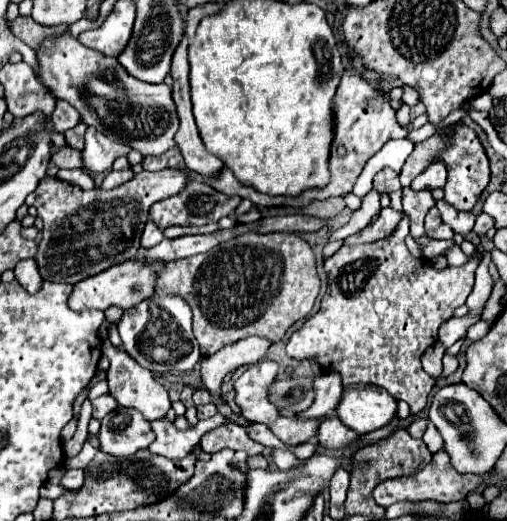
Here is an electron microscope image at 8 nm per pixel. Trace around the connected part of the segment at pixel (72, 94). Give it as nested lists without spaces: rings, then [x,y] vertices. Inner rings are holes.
[[[71,33],[47,37],[35,49],[37,75],[43,85],[57,97],[69,101],[81,115],[81,121],[95,127],[109,139],[125,143],[143,155],[161,155],[175,147],[177,109],[171,97],[171,87],[165,83],[151,85],[133,79],[115,57],[101,55],[81,45]]]

